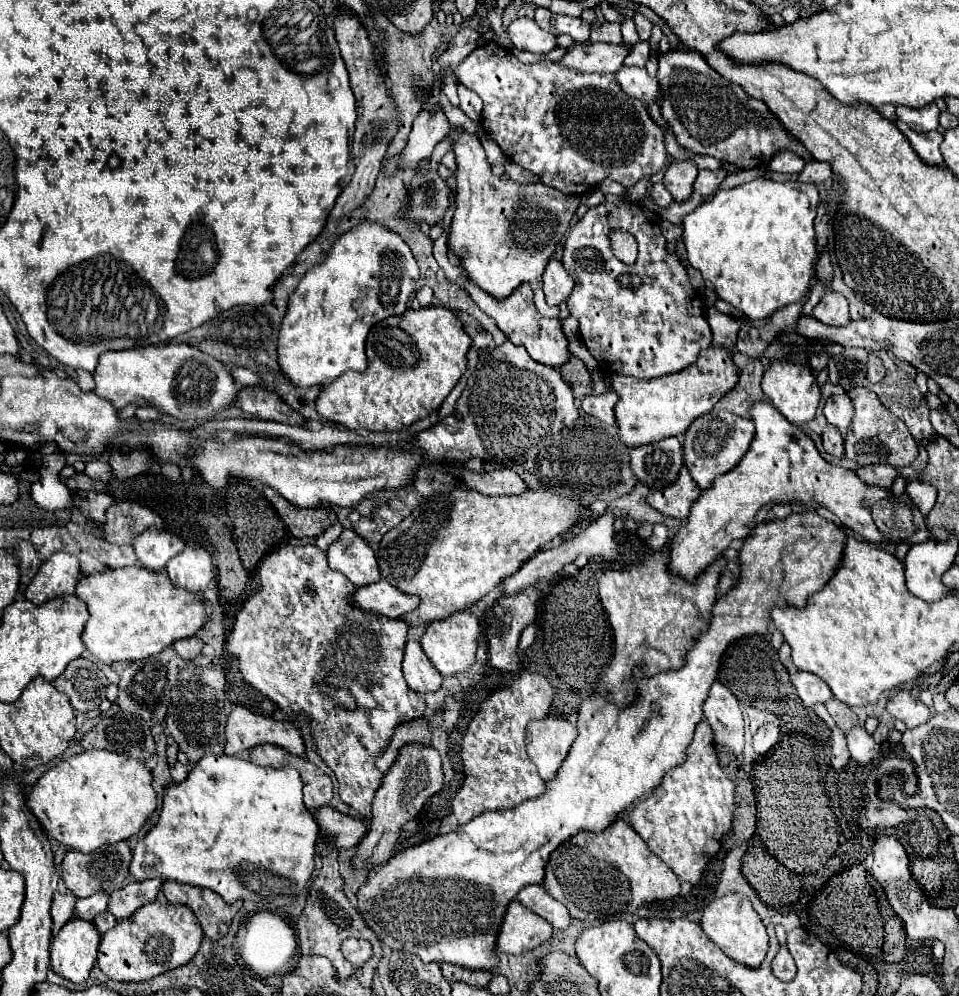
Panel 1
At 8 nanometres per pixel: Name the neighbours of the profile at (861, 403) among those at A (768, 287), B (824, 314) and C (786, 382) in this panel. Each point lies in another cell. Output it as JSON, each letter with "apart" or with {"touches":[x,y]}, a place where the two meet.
{"A":"apart","B":"apart","C":"apart"}

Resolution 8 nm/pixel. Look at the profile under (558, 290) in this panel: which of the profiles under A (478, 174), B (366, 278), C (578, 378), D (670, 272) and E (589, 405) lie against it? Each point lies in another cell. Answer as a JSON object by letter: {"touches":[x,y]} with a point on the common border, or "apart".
{"A":{"touches":[546,267]},"B":"apart","C":"apart","D":{"touches":[570,276]},"E":"apart"}

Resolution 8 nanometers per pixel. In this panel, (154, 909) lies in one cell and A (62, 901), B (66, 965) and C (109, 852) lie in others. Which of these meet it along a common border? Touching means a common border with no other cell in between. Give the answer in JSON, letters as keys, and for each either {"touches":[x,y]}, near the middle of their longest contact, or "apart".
{"A":"apart","B":{"touches":[97,949]},"C":"apart"}

